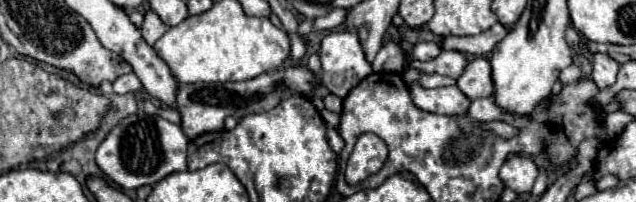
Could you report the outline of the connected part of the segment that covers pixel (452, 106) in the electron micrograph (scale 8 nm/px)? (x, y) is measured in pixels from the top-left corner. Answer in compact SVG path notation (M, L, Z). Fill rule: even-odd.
M409 85L409 91L419 109L439 115L461 115L471 103L457 85L437 89L421 89L419 85Z

